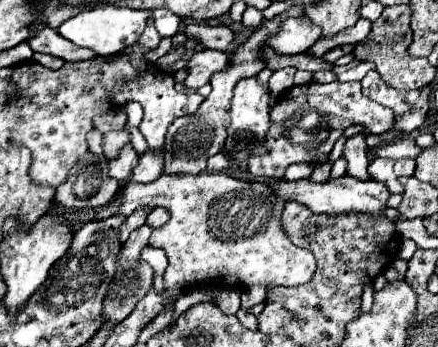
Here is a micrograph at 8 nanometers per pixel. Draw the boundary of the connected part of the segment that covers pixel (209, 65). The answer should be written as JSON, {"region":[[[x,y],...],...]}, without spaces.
{"region":[[[201,50],[201,52],[195,52],[189,58],[187,78],[185,78],[183,84],[187,88],[191,88],[191,90],[197,90],[203,84],[207,84],[209,78],[215,72],[221,72],[223,68],[227,68],[227,62],[229,62],[229,58],[227,58],[225,52],[217,52],[217,50]]]}

